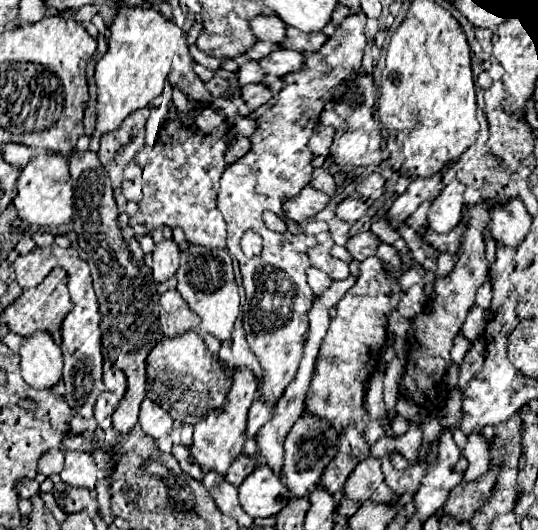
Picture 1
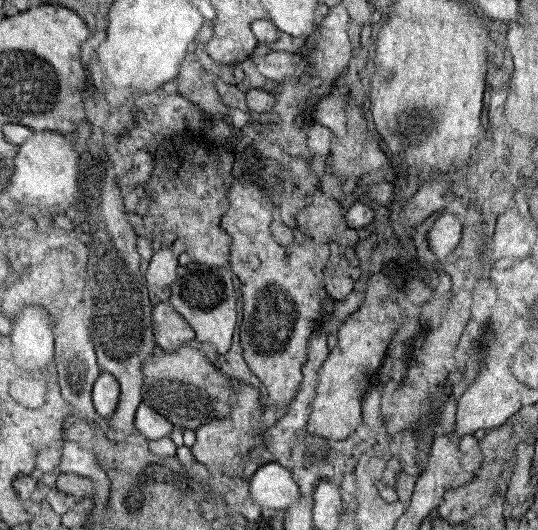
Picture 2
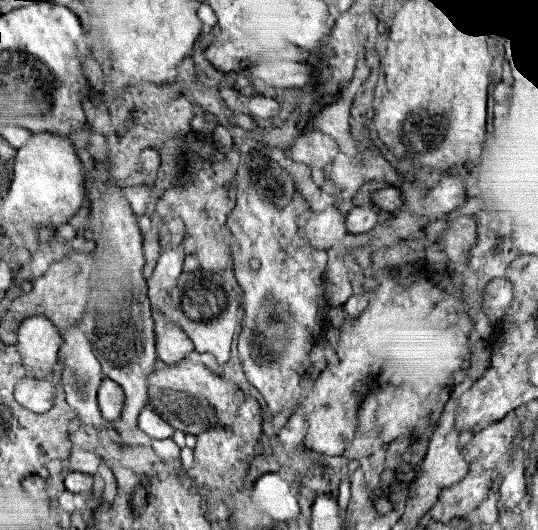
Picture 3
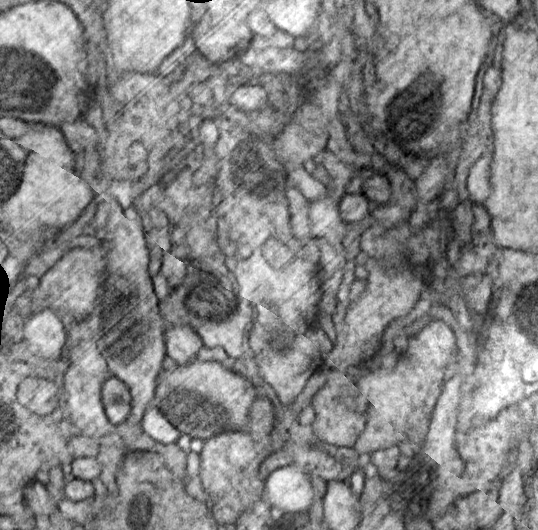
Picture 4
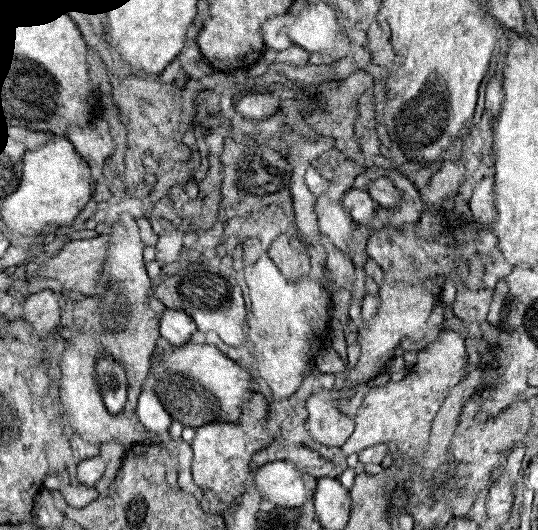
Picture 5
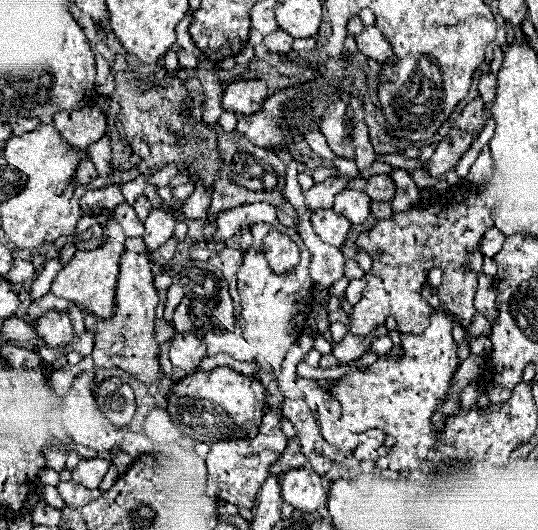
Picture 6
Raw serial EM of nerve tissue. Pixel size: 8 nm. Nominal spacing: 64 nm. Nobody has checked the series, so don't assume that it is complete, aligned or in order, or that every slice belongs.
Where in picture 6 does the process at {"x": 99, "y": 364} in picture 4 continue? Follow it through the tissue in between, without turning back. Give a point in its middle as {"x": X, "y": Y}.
{"x": 84, "y": 422}

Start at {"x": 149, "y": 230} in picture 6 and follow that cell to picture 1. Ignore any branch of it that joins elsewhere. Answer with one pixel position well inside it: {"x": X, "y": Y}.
{"x": 165, "y": 261}

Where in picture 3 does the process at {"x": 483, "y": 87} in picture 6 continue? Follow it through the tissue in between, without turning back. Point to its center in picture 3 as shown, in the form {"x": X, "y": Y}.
{"x": 503, "y": 92}

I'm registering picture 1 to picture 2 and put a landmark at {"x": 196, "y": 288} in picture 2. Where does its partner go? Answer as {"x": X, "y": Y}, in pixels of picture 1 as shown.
{"x": 200, "y": 272}

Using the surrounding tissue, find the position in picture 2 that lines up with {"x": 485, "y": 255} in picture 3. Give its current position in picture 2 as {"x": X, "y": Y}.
{"x": 470, "y": 256}

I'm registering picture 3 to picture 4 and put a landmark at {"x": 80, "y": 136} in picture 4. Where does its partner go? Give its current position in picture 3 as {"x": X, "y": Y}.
{"x": 89, "y": 144}

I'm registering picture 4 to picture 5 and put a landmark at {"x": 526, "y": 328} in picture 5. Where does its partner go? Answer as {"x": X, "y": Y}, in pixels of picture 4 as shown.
{"x": 515, "y": 319}

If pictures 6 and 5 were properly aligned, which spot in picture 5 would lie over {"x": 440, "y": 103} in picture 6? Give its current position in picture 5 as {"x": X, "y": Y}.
{"x": 447, "y": 119}

